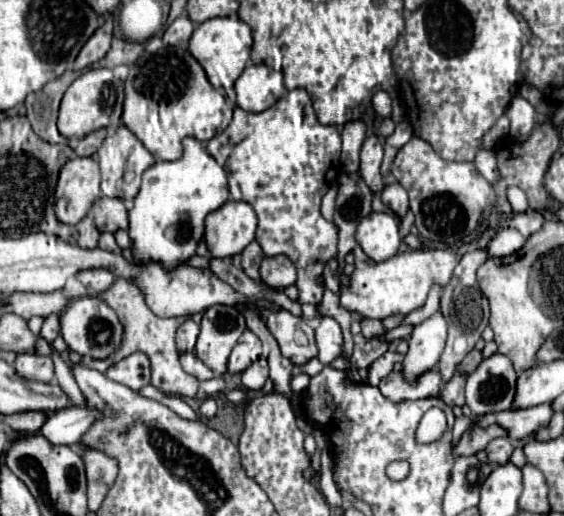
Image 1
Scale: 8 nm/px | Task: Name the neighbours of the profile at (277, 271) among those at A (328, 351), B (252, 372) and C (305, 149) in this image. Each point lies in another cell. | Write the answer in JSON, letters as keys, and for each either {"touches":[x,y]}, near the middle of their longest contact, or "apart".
{"A":"apart","B":"apart","C":{"touches":[290,260]}}

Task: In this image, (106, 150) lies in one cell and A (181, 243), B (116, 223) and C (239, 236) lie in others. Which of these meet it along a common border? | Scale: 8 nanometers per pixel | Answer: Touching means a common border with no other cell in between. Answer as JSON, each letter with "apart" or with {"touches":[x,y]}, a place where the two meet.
{"A":{"touches":[141,181]},"B":{"touches":[113,197]},"C":"apart"}

